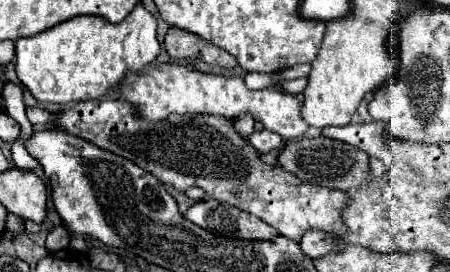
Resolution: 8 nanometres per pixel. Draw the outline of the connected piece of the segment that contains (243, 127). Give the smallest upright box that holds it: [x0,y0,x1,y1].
[234,114,254,138]

